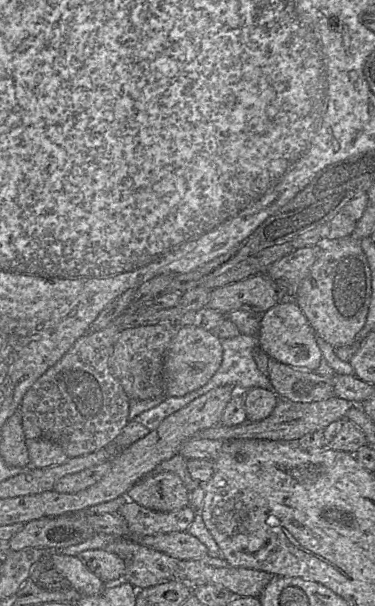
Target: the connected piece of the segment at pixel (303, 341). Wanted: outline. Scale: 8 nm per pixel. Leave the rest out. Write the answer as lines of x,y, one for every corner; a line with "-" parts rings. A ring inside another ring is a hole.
297,302
278,303
263,313
256,337
258,346
271,358
283,364
316,371
323,358
316,334

